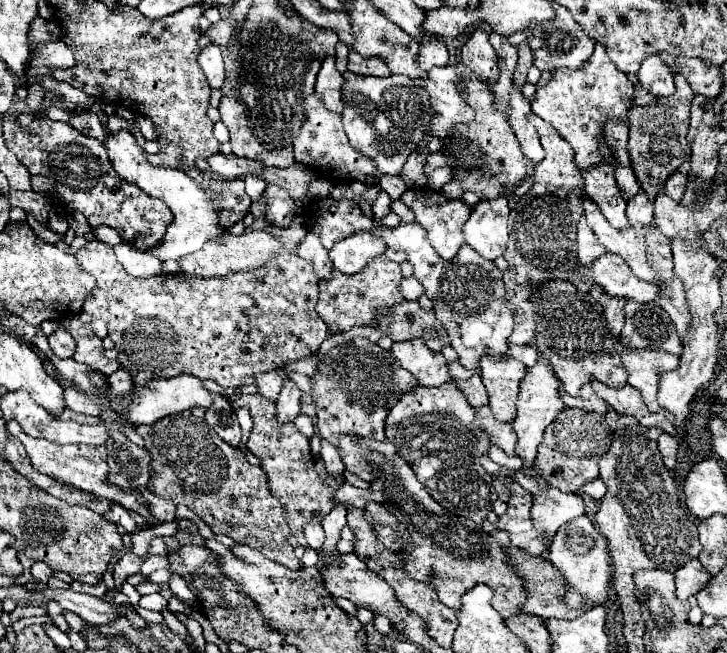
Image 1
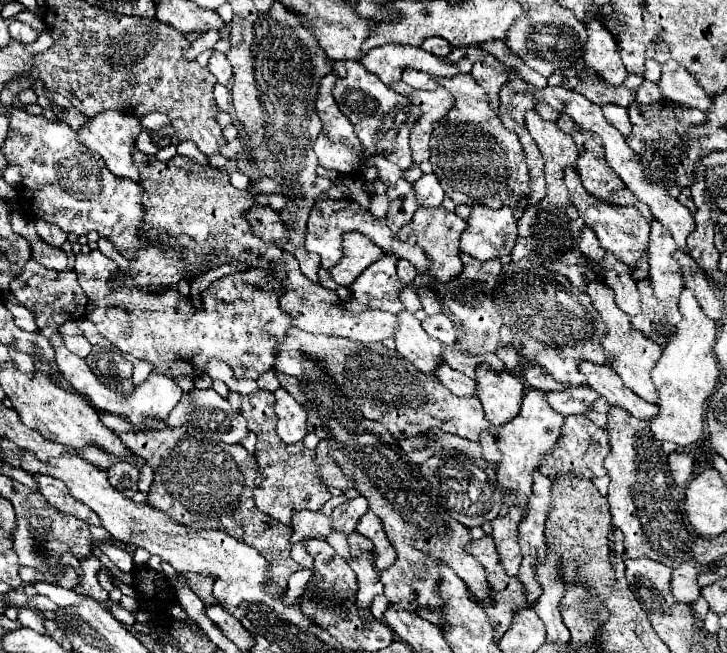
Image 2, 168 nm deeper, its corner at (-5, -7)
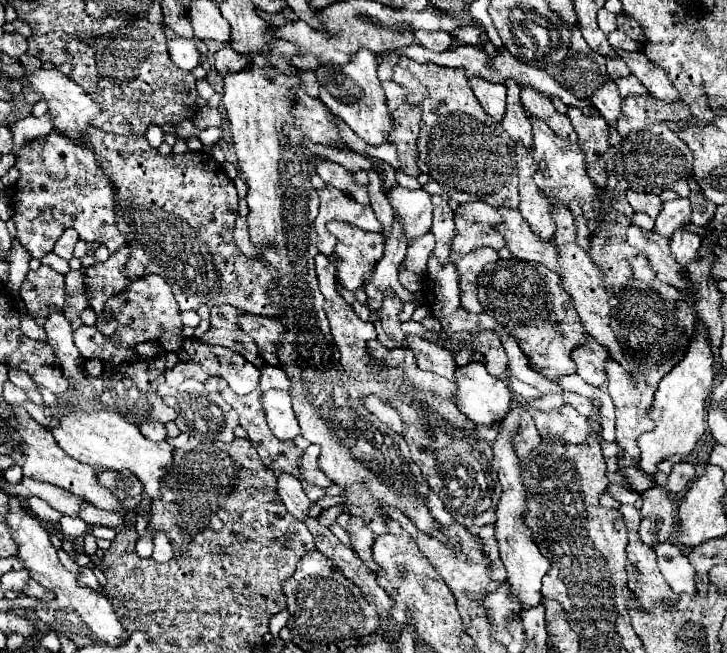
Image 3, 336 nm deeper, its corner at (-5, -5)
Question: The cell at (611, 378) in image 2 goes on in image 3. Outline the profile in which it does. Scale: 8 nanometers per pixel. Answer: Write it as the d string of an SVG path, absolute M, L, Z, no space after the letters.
M585 335L583 343L571 353L571 359L575 361L577 373L585 383L595 387L603 387L607 383L605 363L609 355L599 343L595 343L595 339L591 339L591 335Z

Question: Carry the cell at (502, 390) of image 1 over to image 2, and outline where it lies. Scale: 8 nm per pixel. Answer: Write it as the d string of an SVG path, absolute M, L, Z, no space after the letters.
M477 365L477 399L483 403L485 419L495 427L517 417L525 393L523 383L511 371L495 371L491 365Z

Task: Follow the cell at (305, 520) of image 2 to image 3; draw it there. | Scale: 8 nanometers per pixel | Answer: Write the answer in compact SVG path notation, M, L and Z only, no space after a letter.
M281 473L281 475L277 477L277 493L279 493L281 501L285 503L287 511L289 511L295 519L303 521L303 519L307 517L307 507L311 505L311 501L309 501L309 497L303 493L301 481L299 481L297 477L287 475L287 473Z

